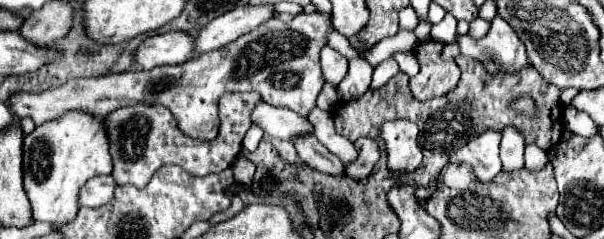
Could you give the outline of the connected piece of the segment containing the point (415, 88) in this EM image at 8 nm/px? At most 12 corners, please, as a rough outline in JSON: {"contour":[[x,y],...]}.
{"contour":[[424,42],[410,90],[440,98],[458,84],[456,44]]}

